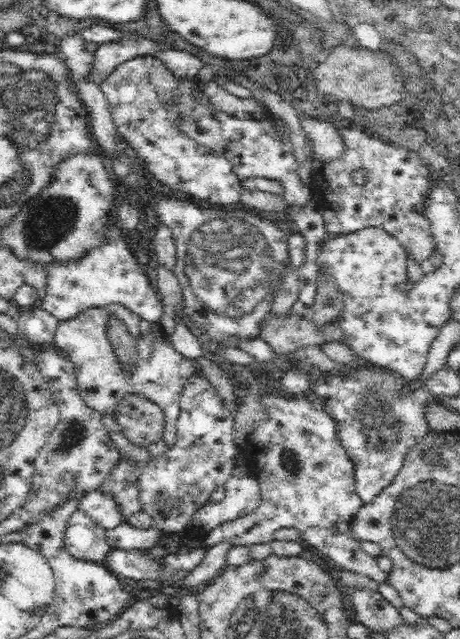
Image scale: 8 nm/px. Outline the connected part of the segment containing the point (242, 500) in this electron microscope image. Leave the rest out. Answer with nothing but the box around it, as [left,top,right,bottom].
[187,467,262,534]

